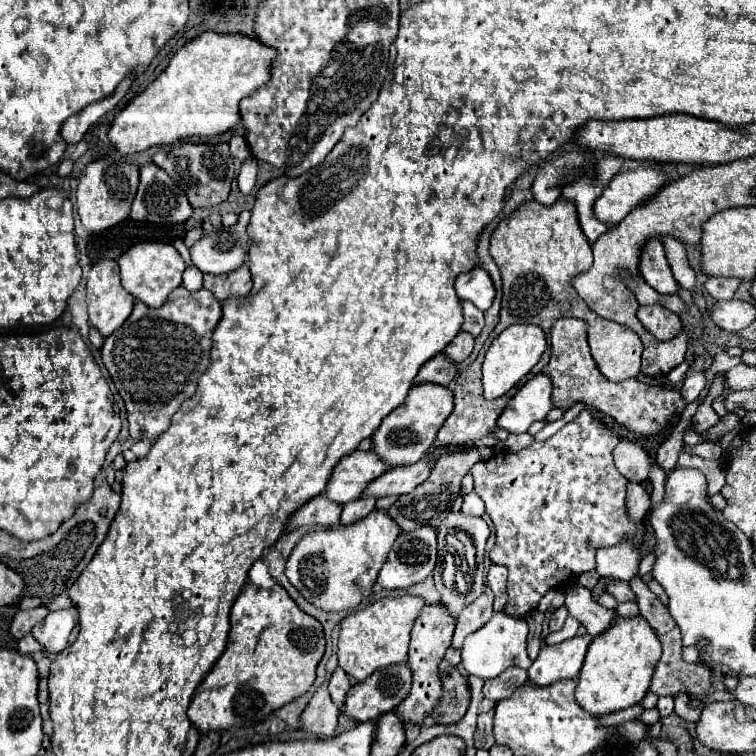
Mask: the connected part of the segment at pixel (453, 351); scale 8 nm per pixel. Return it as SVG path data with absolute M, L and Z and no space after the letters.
M460 331L444 349L444 355L448 355L450 359L454 359L454 363L462 363L464 359L468 359L468 355L474 349L474 337L466 331Z

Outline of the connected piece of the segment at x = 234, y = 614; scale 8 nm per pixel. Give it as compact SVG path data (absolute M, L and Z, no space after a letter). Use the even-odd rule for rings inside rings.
M270 581L264 587L246 583L230 611L230 633L228 633L226 651L214 663L214 667L204 677L204 681L198 685L188 707L188 719L202 733L260 723L272 711L280 709L282 705L290 703L292 699L308 691L308 687L316 679L316 667L324 657L324 649L326 649L326 641L324 641L322 625L314 617L304 613L290 599L290 595L284 591L282 585L274 581Z

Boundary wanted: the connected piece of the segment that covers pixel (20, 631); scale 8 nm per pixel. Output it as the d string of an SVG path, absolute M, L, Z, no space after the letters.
M38 607L38 609L26 609L26 611L18 611L14 615L14 621L10 625L10 633L16 637L16 639L22 639L26 633L30 633L30 629L44 621L44 617L48 615L48 609L46 607Z

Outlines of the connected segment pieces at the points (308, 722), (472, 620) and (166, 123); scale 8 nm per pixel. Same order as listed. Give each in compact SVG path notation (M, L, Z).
M324 681L302 713L302 719L300 719L302 729L322 739L330 739L336 731L338 717L340 717L340 709L332 703L330 693L328 693L328 681Z
M490 587L484 589L484 593L472 601L470 605L466 605L458 619L456 619L456 631L454 631L454 637L452 637L452 647L454 649L462 649L462 643L466 639L466 635L478 631L488 619L490 615L494 613L492 611L492 601L494 601L494 595L490 591Z
M202 33L200 37L188 41L180 47L168 67L160 73L156 81L152 81L142 93L138 93L114 119L110 127L110 143L124 155L132 155L136 151L144 151L154 145L172 145L178 139L186 137L216 137L234 129L240 123L238 103L242 97L256 91L258 85L266 85L270 79L270 63L274 61L274 49L258 43L254 37L244 35L220 35L220 33Z

